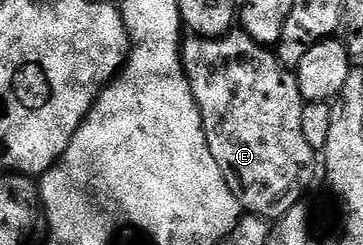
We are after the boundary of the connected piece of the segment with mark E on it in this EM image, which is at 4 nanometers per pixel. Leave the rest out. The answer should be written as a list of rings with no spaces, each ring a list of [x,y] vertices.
[[[235,28],[230,33],[219,38],[200,38],[190,36],[183,41],[182,45],[182,67],[188,76],[188,84],[192,88],[192,96],[200,108],[200,116],[204,124],[204,132],[208,140],[208,148],[212,156],[216,159],[216,164],[220,164],[220,172],[224,172],[224,180],[228,188],[238,197],[238,203],[241,204],[246,214],[255,214],[256,217],[263,220],[277,220],[284,217],[296,204],[303,201],[310,190],[310,185],[314,182],[314,166],[316,170],[316,151],[311,144],[304,138],[303,125],[301,123],[301,112],[304,107],[302,93],[298,87],[298,76],[293,69],[283,66],[282,62],[273,49],[262,46],[252,36],[248,36],[246,31],[241,28]]]

